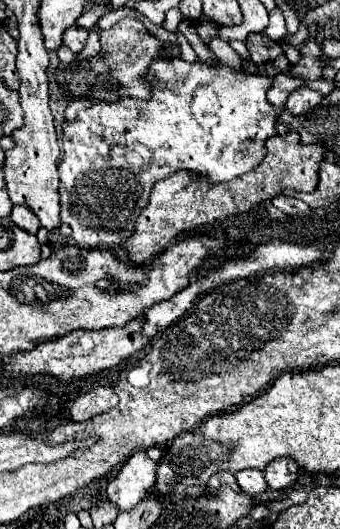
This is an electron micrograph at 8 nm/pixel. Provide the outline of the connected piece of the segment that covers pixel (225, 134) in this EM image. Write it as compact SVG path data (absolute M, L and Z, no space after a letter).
M154 59L150 63L146 81L150 85L150 99L116 99L112 103L100 101L100 103L94 103L92 107L84 109L84 111L78 111L74 121L64 123L64 159L58 165L58 171L60 171L60 205L62 205L60 219L62 219L62 223L70 225L72 237L78 243L78 247L102 247L106 237L108 237L112 247L124 243L134 233L134 225L136 225L136 219L140 217L140 211L144 211L144 207L148 205L148 197L150 197L150 189L152 189L154 181L164 179L178 169L190 169L190 171L204 173L210 183L230 181L230 179L244 175L244 173L252 171L254 167L258 167L266 155L266 139L276 135L278 111L266 99L266 93L272 85L272 79L266 75L244 75L242 71L234 73L226 65L210 67L202 61L196 61L190 65L182 59Z

